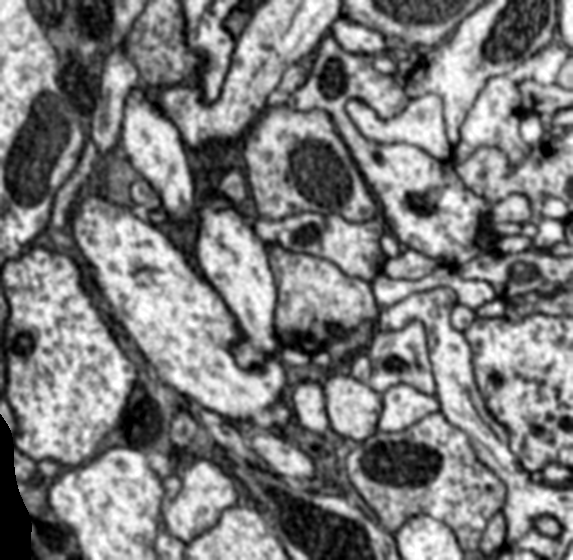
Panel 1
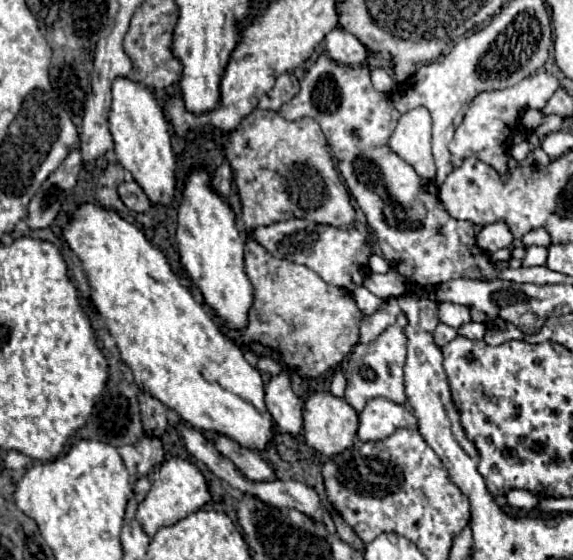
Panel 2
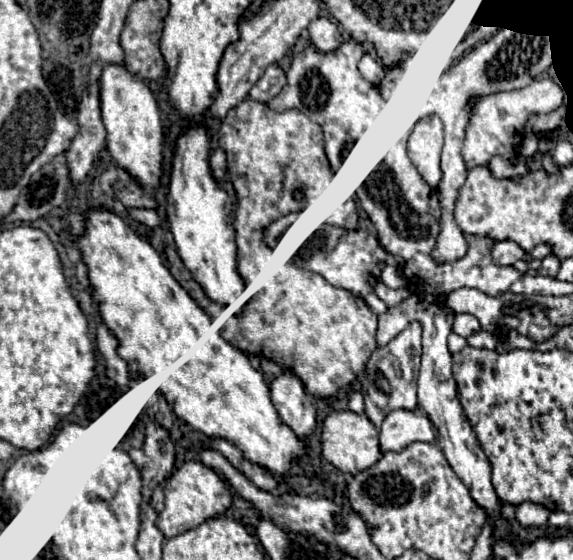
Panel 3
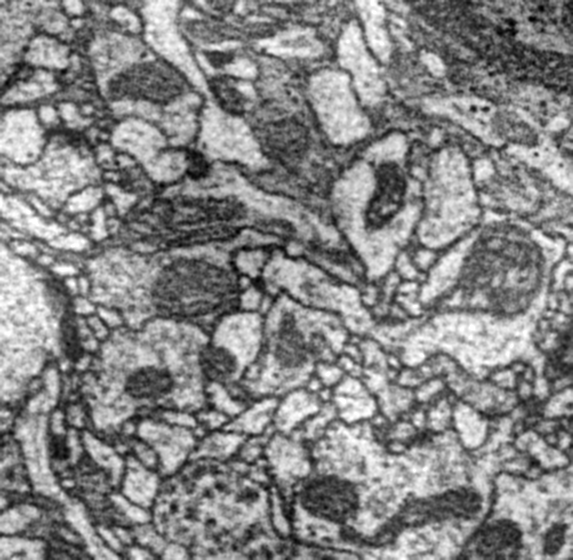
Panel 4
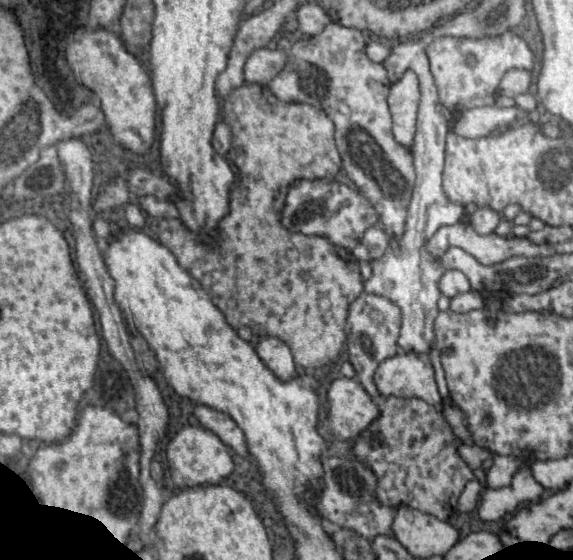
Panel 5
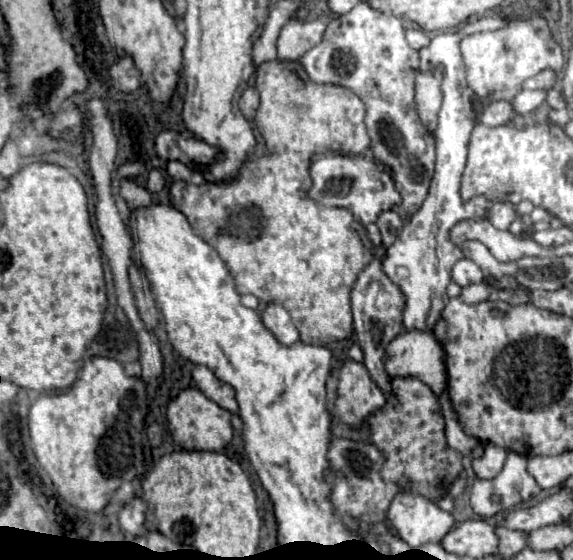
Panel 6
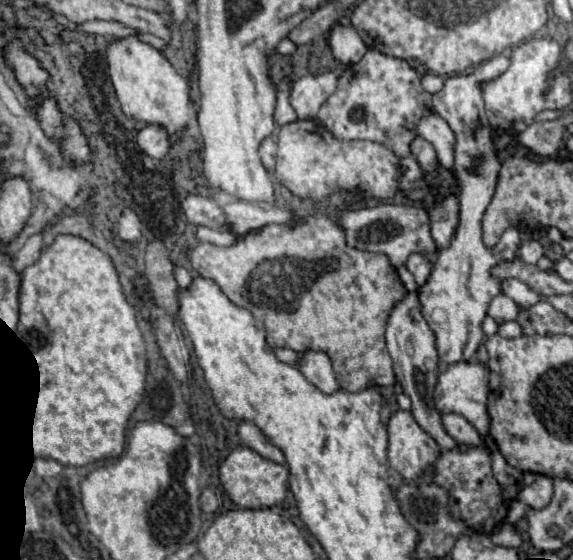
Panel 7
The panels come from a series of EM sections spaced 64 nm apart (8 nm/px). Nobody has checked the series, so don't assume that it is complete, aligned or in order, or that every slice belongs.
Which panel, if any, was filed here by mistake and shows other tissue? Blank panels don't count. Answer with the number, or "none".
4

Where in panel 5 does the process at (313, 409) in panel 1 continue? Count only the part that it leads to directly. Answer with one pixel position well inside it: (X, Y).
(276, 354)

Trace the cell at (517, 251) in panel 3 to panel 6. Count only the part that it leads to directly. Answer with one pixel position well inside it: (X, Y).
(501, 214)

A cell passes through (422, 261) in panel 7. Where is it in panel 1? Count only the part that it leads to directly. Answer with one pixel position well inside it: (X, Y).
(391, 248)

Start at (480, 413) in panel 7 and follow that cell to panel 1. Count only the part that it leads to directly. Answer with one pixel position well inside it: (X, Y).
(402, 406)

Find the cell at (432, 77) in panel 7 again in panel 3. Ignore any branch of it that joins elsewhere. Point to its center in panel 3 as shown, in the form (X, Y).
(371, 71)

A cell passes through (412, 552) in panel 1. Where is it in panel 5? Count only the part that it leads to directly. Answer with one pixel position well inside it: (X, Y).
(424, 536)

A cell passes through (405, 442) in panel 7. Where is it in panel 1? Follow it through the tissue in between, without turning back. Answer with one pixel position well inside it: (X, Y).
(353, 409)

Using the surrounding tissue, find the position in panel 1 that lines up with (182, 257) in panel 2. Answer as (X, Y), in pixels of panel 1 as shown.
(201, 255)

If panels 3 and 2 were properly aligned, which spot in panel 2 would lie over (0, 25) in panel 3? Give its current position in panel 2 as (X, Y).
(6, 30)

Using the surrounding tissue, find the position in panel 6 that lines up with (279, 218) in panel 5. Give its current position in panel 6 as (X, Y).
(297, 191)

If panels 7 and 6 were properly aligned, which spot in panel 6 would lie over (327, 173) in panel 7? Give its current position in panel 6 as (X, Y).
(306, 122)

